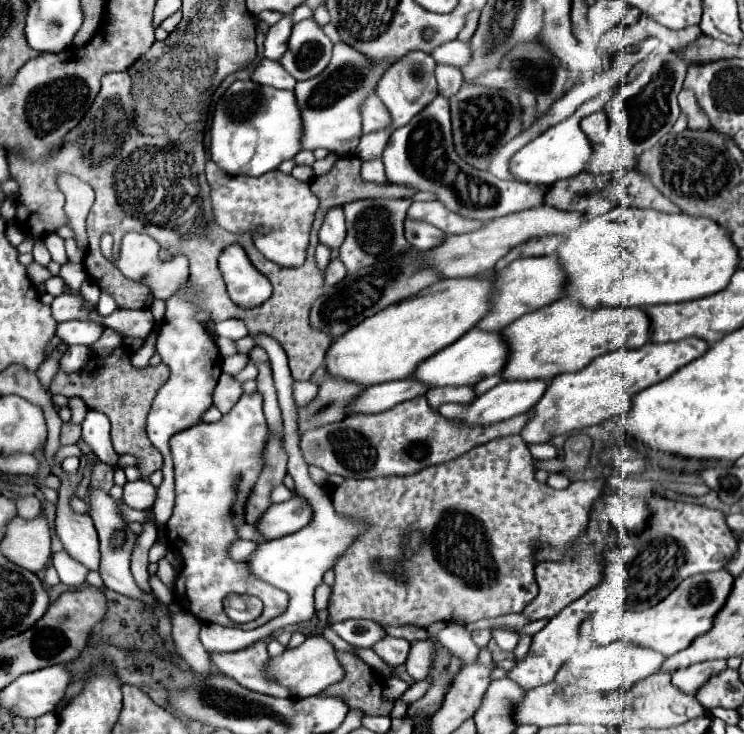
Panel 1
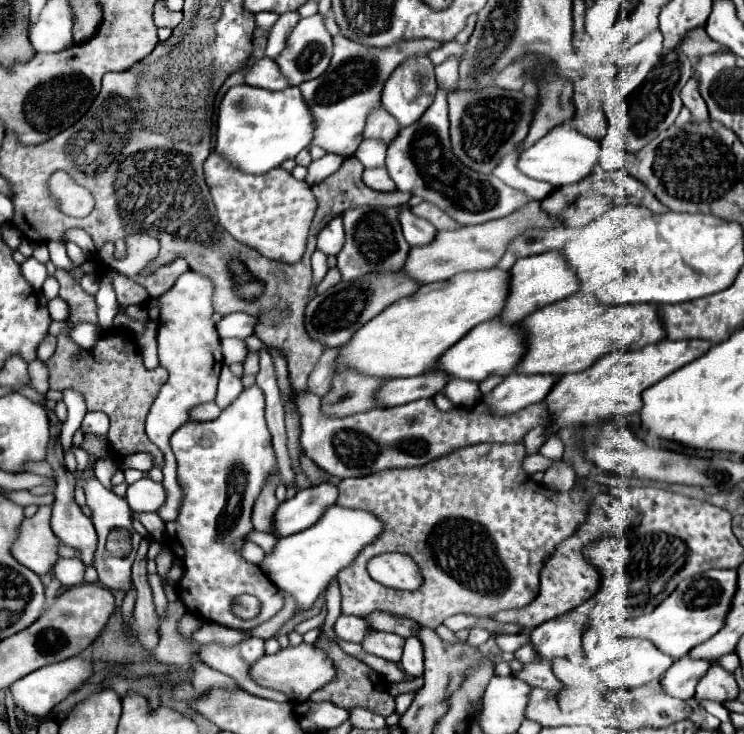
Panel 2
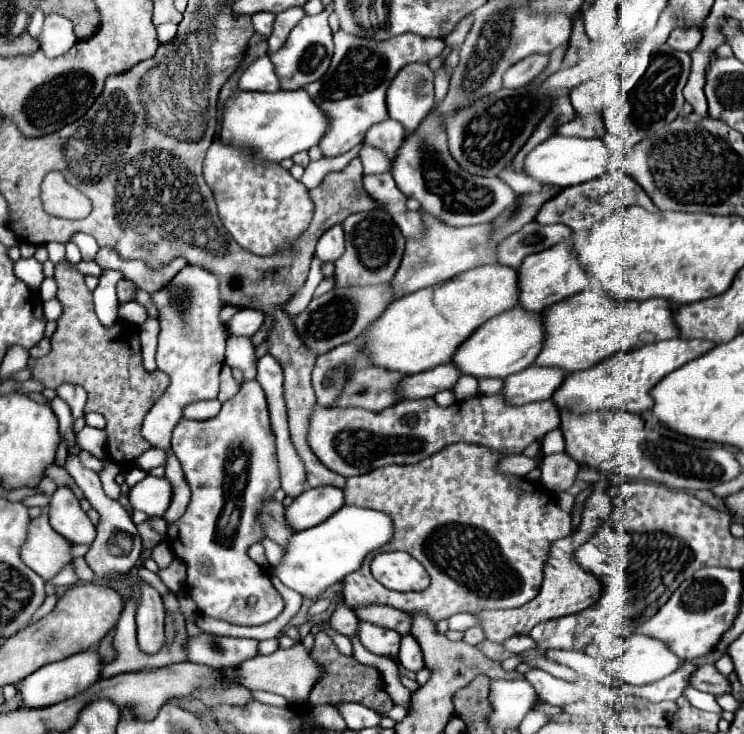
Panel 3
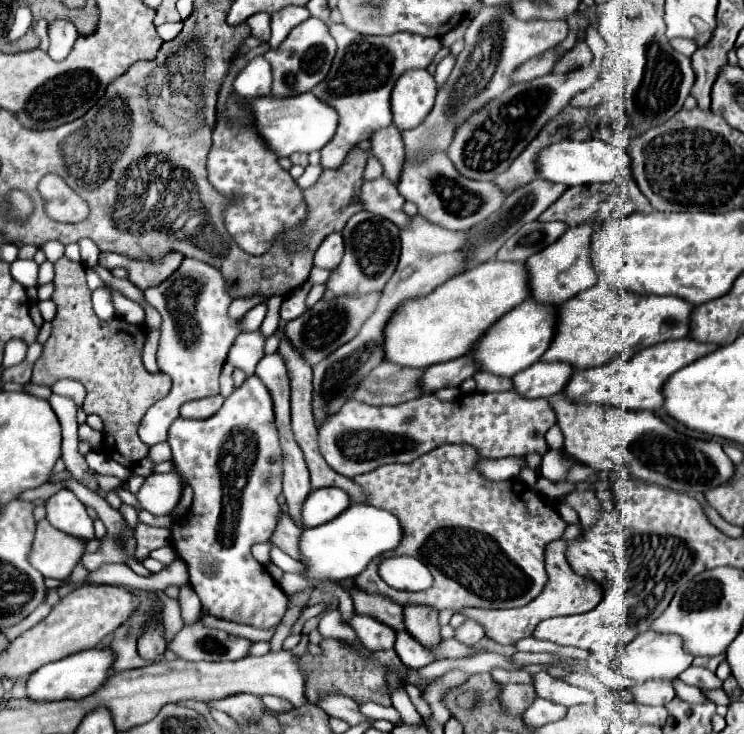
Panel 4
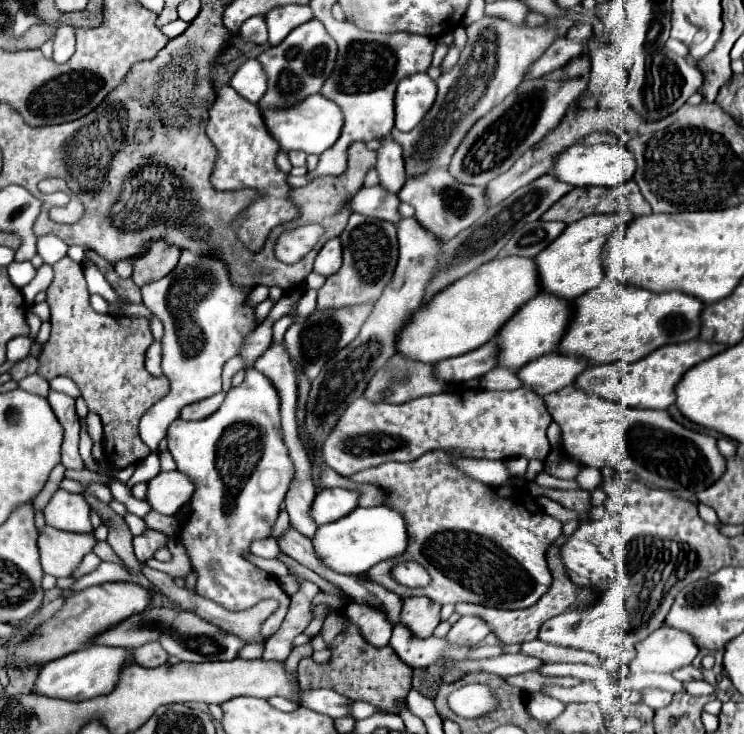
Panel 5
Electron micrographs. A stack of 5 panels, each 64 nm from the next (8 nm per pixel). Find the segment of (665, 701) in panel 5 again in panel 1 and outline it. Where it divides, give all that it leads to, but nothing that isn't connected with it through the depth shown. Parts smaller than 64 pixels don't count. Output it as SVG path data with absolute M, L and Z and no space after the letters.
M708 660L708 662L690 664L686 668L672 672L672 684L680 688L680 692L692 694L700 684L704 684L704 680L708 680L708 676L722 672L724 668L726 668L726 660Z

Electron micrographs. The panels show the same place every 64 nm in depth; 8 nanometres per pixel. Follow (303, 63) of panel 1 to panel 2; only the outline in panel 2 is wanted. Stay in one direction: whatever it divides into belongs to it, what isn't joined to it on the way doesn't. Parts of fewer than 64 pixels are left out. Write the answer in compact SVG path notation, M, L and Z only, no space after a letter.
M316 14L310 18L302 18L296 24L292 34L288 36L286 48L280 52L280 56L276 56L276 64L280 66L280 72L284 74L290 86L300 86L302 82L322 76L330 64L330 58L332 58L332 36L324 26L324 16Z

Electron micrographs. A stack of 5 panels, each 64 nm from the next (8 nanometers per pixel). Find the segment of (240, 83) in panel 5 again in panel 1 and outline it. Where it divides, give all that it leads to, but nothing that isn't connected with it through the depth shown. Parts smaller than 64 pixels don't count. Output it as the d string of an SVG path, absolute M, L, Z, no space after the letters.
M264 58L264 62L256 66L250 80L262 86L284 88L284 90L294 90L294 84L296 84L296 80L292 80L292 76L288 76L288 72L284 72L284 68L278 62L268 58Z

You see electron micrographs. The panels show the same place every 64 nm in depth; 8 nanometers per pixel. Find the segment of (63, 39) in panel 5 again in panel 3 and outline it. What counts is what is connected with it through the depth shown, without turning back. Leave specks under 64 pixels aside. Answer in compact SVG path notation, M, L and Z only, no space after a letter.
M52 14L44 20L44 30L40 38L40 48L48 58L56 58L66 54L72 44L76 42L76 36L72 32L72 22L64 16Z

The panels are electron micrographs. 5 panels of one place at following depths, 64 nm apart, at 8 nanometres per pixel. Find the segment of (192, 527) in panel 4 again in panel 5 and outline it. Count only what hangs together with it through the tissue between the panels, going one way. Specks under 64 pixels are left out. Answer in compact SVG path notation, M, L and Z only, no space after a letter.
M248 368L244 382L228 390L226 400L212 416L198 422L184 422L178 418L168 428L168 450L174 456L178 470L196 480L196 496L192 496L190 500L192 512L188 522L180 530L180 542L184 544L192 560L192 568L198 572L194 592L218 602L232 612L246 610L266 598L276 598L280 602L280 608L262 626L262 636L270 638L280 628L288 612L290 596L282 590L280 582L274 576L250 564L244 558L244 552L254 540L270 536L272 524L280 512L280 504L284 502L286 490L294 478L292 458L288 456L288 450L284 446L280 424L280 396L276 386L256 368Z

